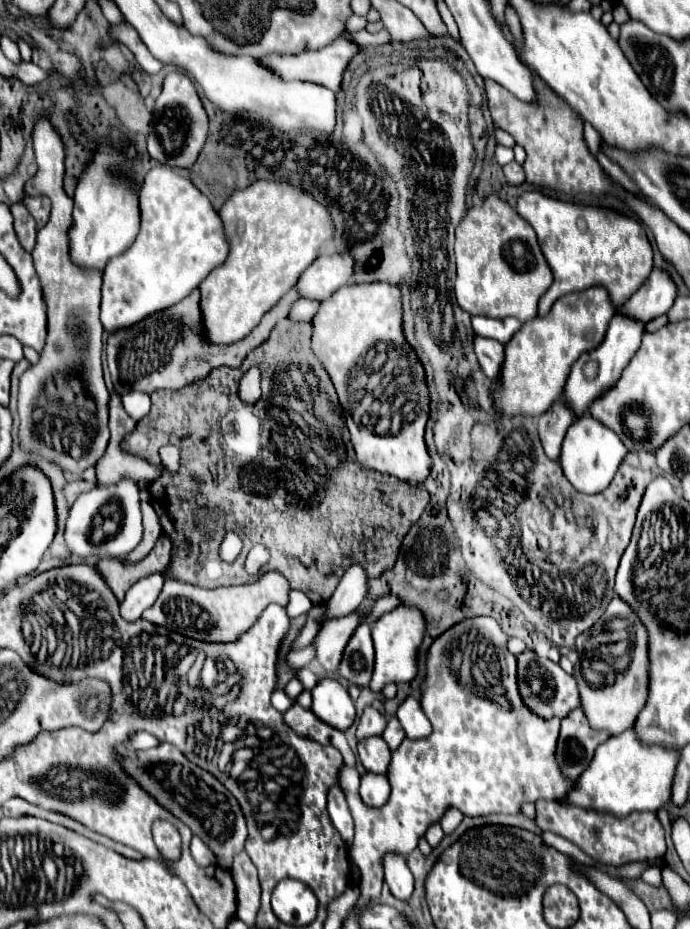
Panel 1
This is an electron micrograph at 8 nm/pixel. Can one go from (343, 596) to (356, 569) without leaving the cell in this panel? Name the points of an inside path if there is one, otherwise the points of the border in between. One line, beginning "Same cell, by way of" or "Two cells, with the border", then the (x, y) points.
Same cell, by way of (353, 585)

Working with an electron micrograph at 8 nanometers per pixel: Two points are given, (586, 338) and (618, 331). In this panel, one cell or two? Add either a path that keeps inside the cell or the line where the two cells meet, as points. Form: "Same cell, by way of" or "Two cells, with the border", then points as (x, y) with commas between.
Two cells, with the border (562, 399), (565, 384), (573, 364), (585, 352), (593, 351), (601, 345), (601, 342), (605, 339), (609, 322), (611, 322), (617, 310)

